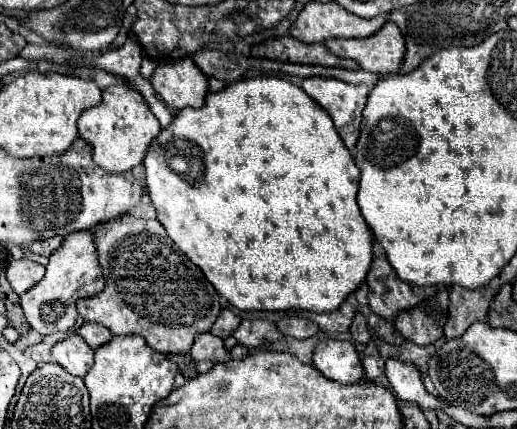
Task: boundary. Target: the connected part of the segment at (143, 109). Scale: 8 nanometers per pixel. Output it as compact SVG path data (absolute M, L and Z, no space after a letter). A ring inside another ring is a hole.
M123 83L103 89L103 101L97 107L87 109L79 117L77 127L79 135L93 145L95 163L109 173L131 171L135 165L139 165L149 143L157 137L157 131L161 131L159 119L153 115L143 95Z

